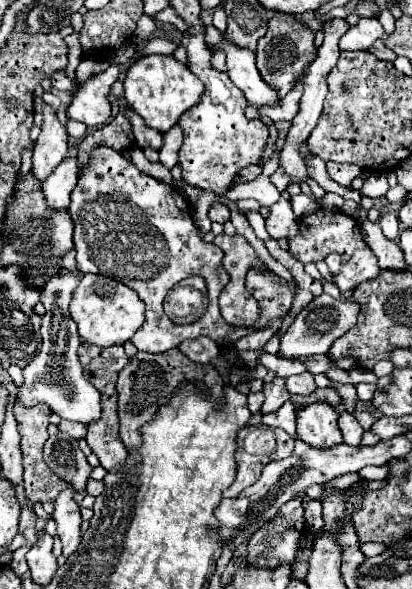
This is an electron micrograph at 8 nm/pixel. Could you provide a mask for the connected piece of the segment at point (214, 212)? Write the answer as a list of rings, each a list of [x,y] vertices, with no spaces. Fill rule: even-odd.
[[[214,203],[212,209],[208,211],[208,215],[216,223],[226,223],[230,219],[230,209],[226,205],[222,205],[222,203]]]

